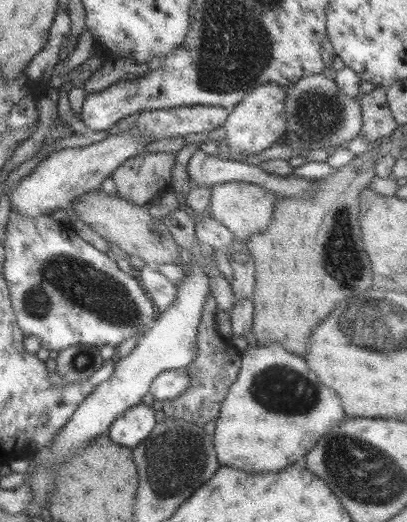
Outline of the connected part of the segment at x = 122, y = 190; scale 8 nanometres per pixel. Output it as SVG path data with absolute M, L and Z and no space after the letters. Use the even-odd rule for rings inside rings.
M156 151L156 153L142 153L130 157L111 177L116 183L118 195L136 205L143 206L148 203L154 195L164 192L170 188L170 169L175 162L175 155Z

